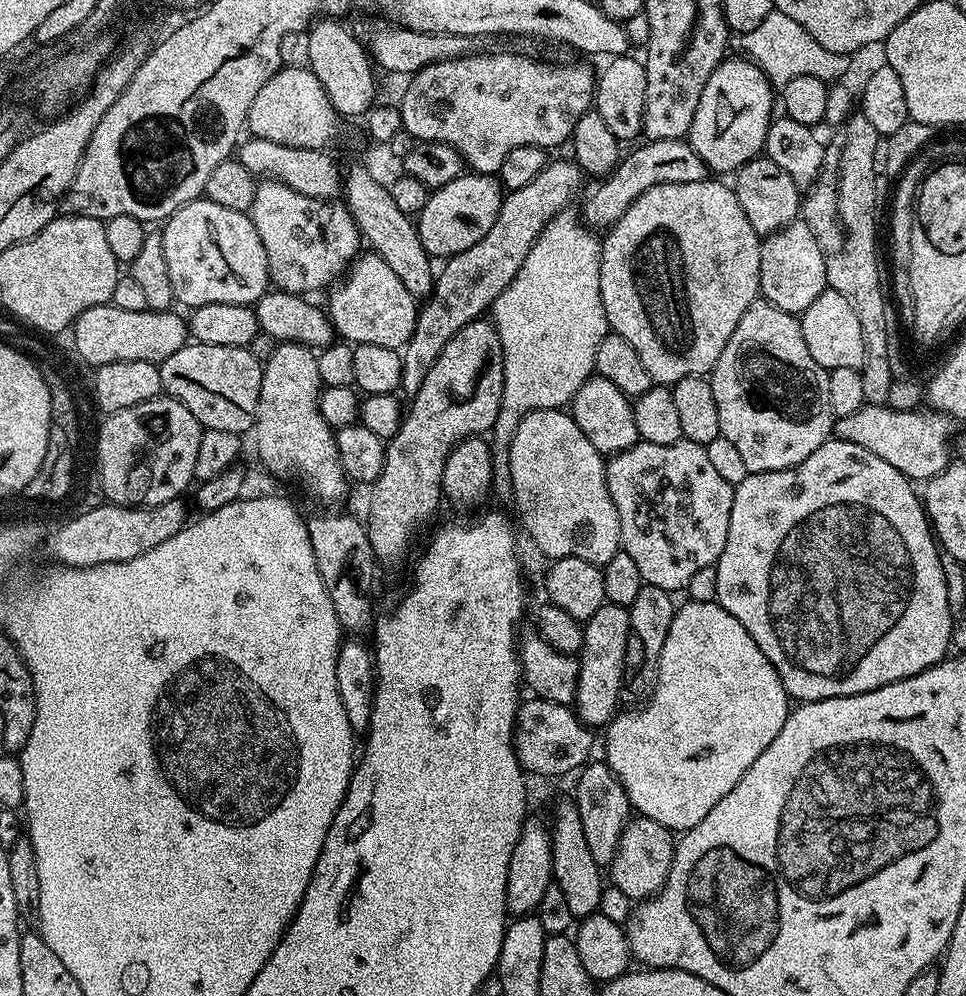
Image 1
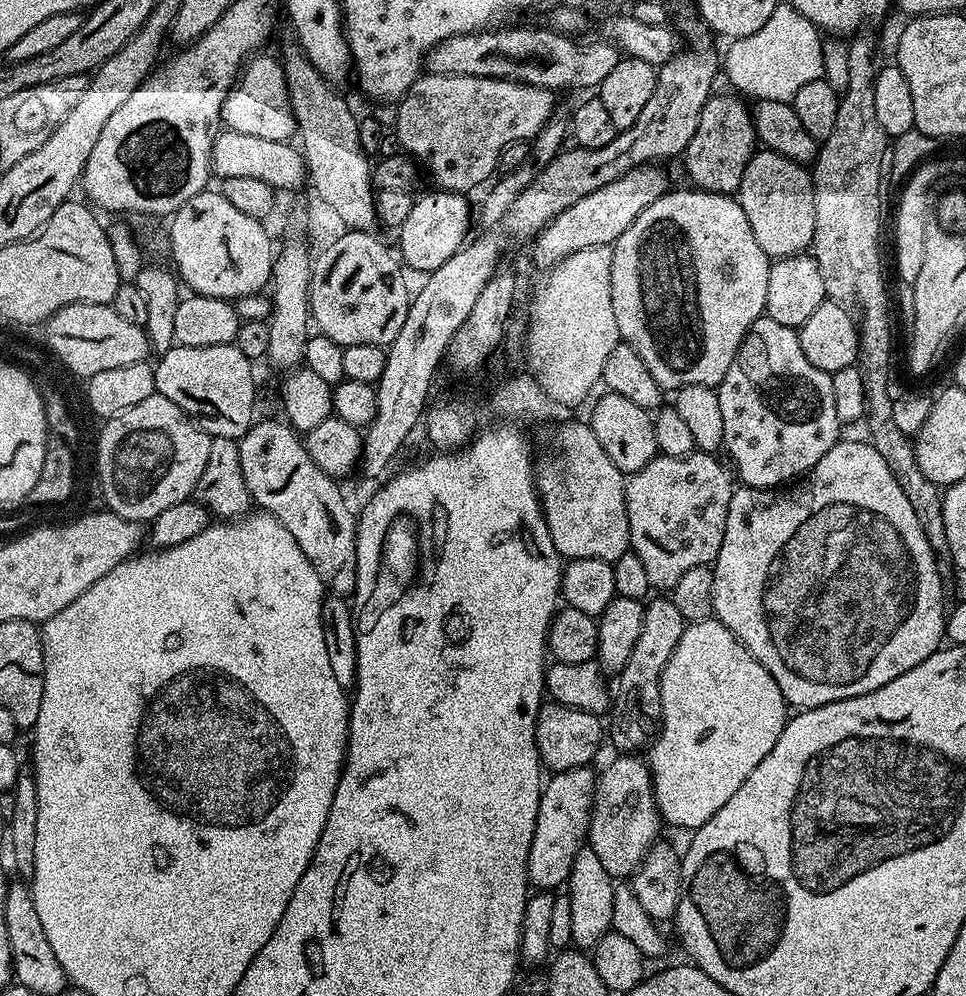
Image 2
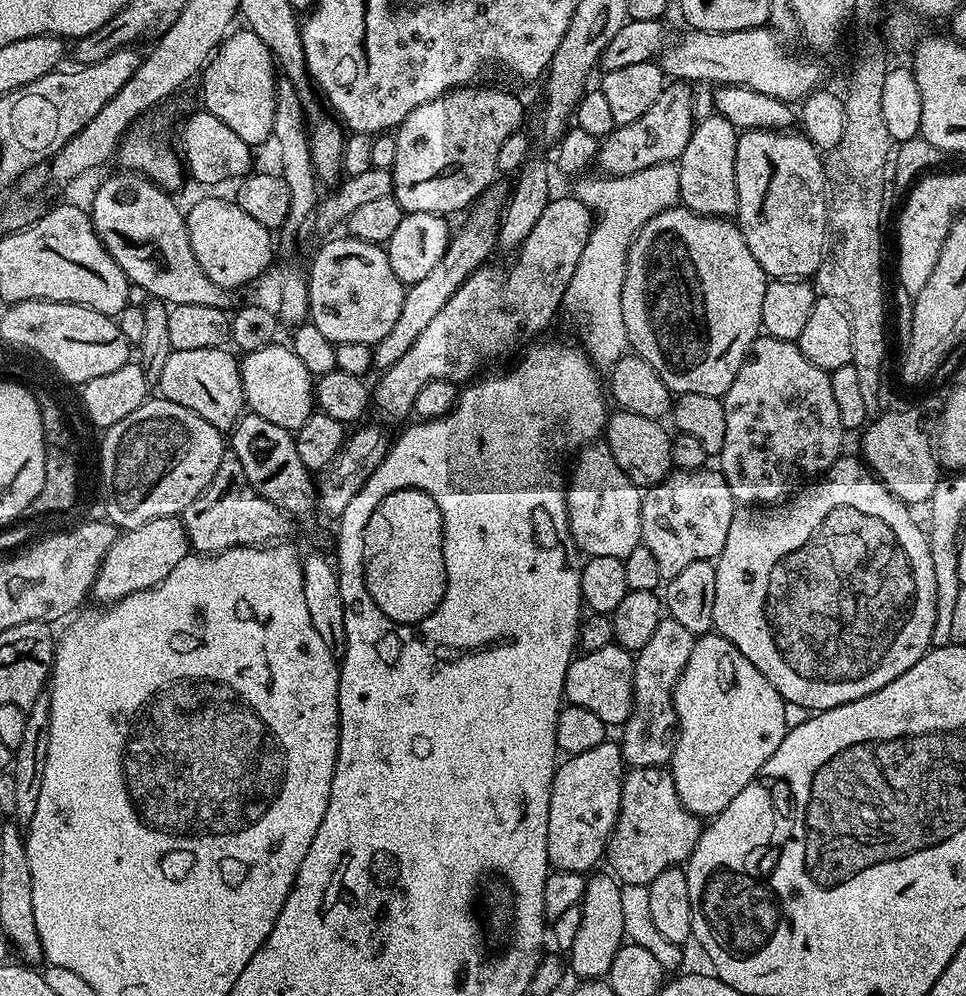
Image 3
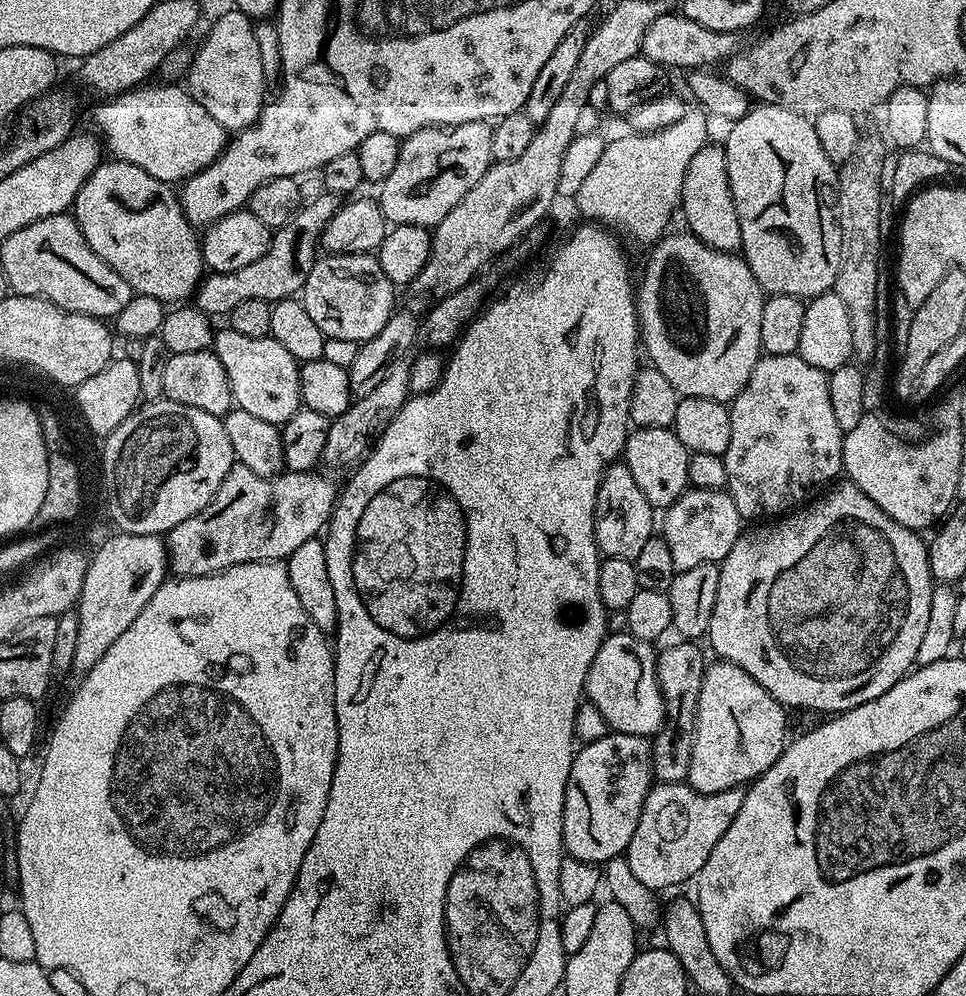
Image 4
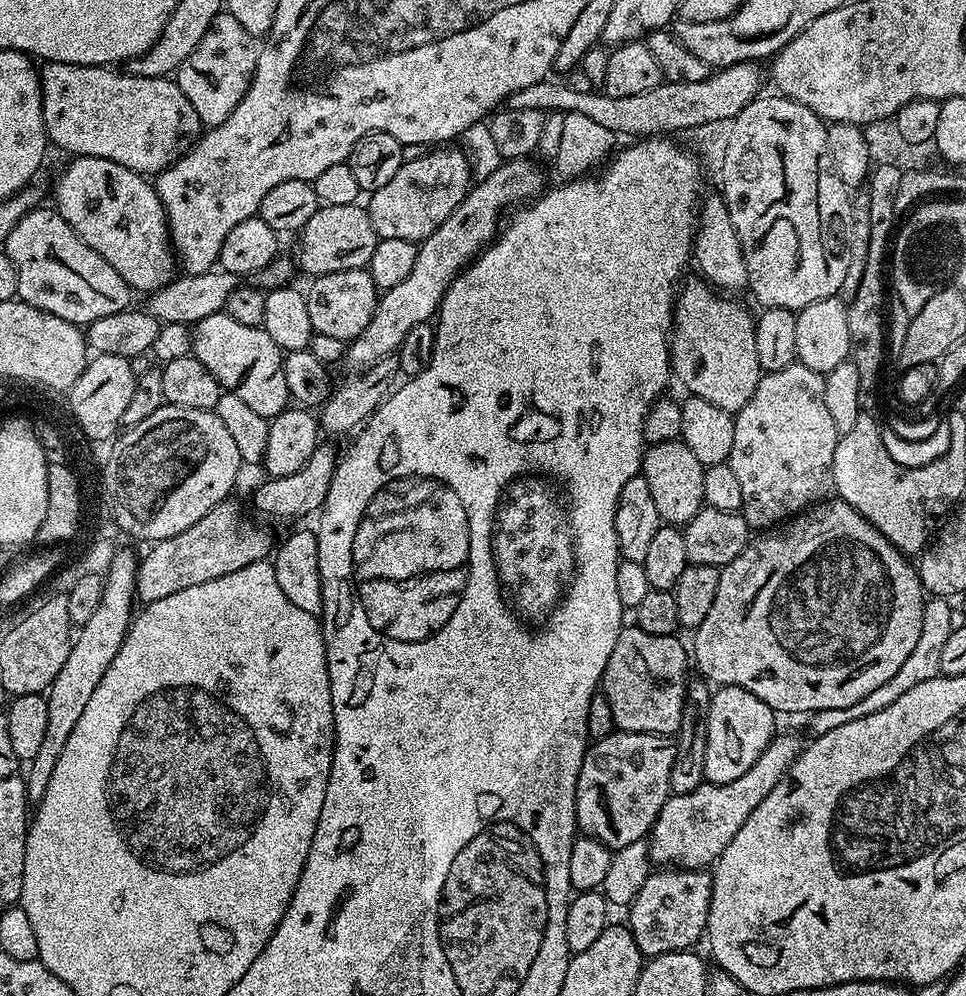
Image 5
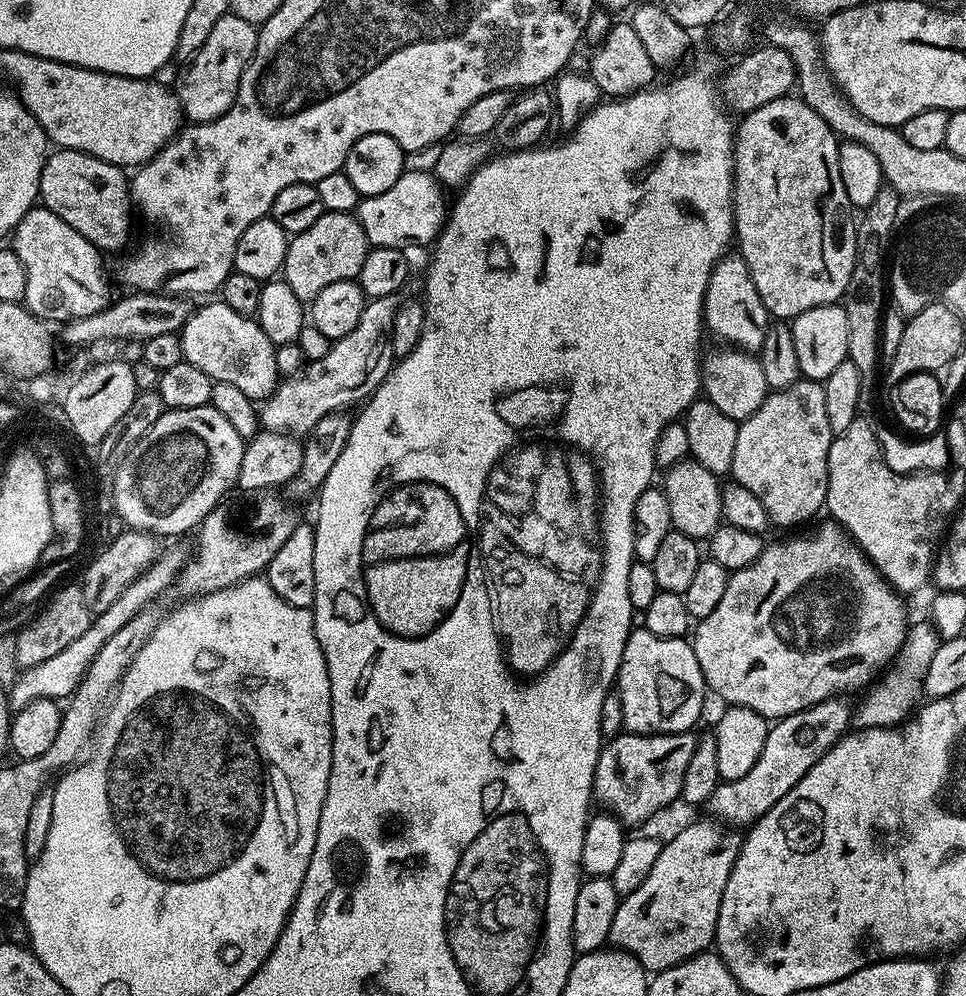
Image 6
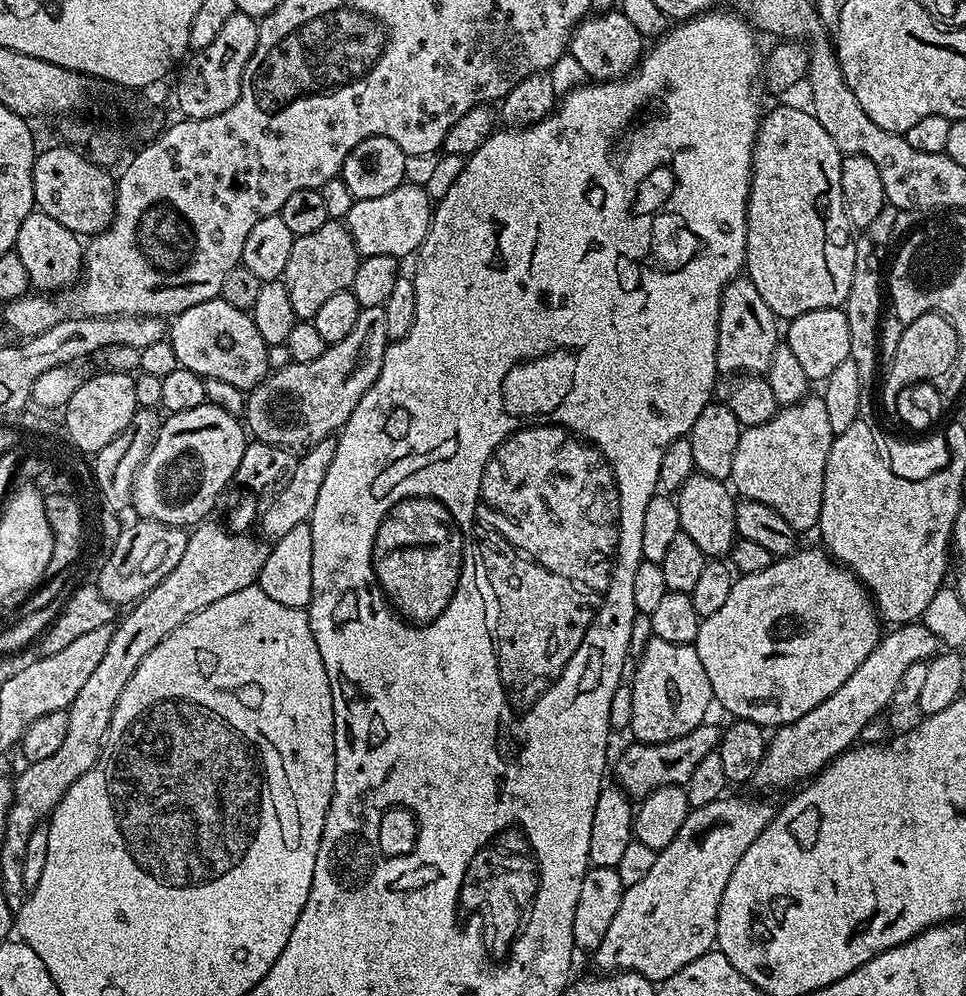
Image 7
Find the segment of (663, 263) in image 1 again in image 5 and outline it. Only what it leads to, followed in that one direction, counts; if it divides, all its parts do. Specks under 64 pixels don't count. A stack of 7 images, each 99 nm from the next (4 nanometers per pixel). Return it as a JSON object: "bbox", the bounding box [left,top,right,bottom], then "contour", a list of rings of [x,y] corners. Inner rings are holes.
{"bbox":[672,279,762,414],"contour":[[[703,279],[686,284],[677,291],[672,310],[672,376],[684,383],[685,393],[706,398],[706,402],[735,414],[750,402],[762,375],[754,312],[731,295],[718,294]]]}

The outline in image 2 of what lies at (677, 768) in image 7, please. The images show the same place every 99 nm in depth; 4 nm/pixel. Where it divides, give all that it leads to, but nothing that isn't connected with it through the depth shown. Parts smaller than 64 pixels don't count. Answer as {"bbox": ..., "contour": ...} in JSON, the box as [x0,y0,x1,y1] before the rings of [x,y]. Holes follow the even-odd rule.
{"bbox":[528,766,597,890],"contour":[[[585,766],[549,775],[540,789],[534,842],[530,842],[528,855],[528,883],[533,889],[560,890],[567,885],[574,858],[588,839],[592,795],[596,789],[597,777],[597,773],[591,772],[592,770],[591,767]]]}

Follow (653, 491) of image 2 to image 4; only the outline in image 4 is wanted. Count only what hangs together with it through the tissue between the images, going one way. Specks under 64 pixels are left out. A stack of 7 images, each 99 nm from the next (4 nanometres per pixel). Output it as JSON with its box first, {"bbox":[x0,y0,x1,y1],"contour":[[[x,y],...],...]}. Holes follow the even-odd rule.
{"bbox":[662,487,742,572],"contour":[[[689,487],[663,513],[662,535],[670,554],[674,557],[677,572],[690,570],[690,566],[723,562],[734,550],[742,531],[742,521],[738,506],[734,506],[731,496],[724,490],[702,490]]]}

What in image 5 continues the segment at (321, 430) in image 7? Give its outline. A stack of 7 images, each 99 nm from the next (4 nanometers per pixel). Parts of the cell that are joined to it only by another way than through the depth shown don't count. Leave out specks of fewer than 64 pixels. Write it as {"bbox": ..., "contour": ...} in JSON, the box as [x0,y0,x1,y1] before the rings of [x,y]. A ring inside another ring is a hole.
{"bbox":[346,158,545,370],"contour":[[[525,158],[501,163],[501,168],[494,169],[481,184],[476,182],[469,187],[468,193],[464,196],[464,201],[453,210],[450,218],[446,218],[446,222],[442,222],[442,226],[438,226],[438,230],[434,230],[434,234],[430,234],[425,240],[419,241],[414,258],[414,270],[410,270],[406,282],[387,289],[379,297],[370,326],[366,326],[366,330],[362,330],[362,334],[358,334],[355,340],[347,345],[346,364],[356,368],[355,370],[374,366],[383,356],[393,355],[399,349],[400,343],[406,338],[406,334],[410,330],[414,330],[414,326],[429,323],[439,313],[442,298],[446,294],[446,290],[452,285],[452,281],[496,239],[501,231],[502,220],[500,224],[500,215],[503,214],[504,208],[510,207],[511,204],[523,205],[545,191],[544,172],[534,161],[535,159]]]}

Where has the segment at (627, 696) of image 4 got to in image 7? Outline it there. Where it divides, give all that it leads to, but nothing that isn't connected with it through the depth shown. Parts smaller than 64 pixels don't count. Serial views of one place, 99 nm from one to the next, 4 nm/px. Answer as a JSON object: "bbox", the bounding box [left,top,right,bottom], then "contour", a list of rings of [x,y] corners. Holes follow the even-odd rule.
{"bbox":[630,638,714,744],"contour":[[[655,638],[649,641],[636,664],[636,673],[630,677],[634,694],[630,732],[639,743],[658,744],[682,738],[682,734],[690,734],[690,730],[705,723],[707,716],[704,715],[708,707],[713,707],[714,697],[710,678],[706,678],[706,670],[702,670],[702,661],[693,645]]]}

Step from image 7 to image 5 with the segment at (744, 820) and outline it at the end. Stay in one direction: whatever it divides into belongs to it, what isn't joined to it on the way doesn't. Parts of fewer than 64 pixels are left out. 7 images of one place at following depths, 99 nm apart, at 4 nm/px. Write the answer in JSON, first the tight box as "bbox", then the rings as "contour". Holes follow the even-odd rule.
{"bbox":[626,866,712,958],"contour":[[[668,866],[649,872],[642,890],[626,908],[626,926],[632,931],[641,956],[651,958],[691,949],[692,943],[705,935],[711,897],[712,878],[707,871]]]}

